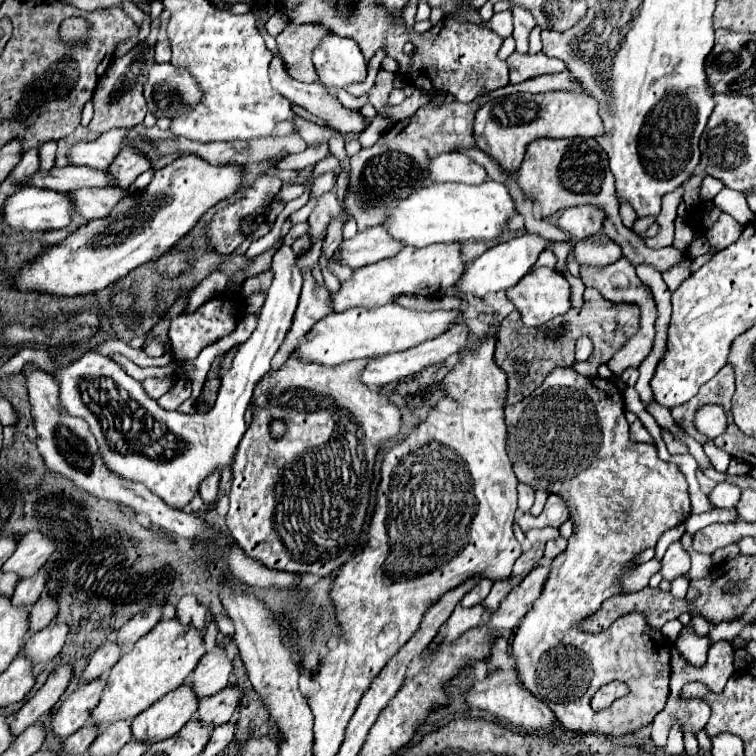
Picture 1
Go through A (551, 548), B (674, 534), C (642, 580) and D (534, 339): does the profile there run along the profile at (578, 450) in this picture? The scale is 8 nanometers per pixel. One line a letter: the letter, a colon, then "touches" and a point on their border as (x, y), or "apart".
A: touches (560, 553)
B: touches (666, 530)
C: touches (623, 576)
D: touches (567, 366)

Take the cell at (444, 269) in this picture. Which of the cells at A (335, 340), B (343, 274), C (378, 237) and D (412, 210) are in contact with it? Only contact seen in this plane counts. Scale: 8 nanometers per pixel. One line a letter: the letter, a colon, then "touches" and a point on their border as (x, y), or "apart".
A: touches (363, 306)
B: touches (350, 278)
C: touches (380, 260)
D: touches (432, 243)

